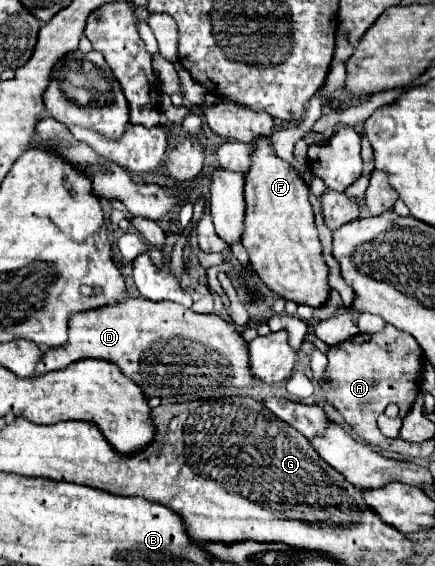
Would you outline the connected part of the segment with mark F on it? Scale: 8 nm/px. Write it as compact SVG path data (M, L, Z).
M258 136L252 144L250 168L244 176L246 218L242 236L250 266L260 280L282 298L320 306L328 298L330 286L328 266L324 264L318 230L314 226L314 212L308 202L308 186L302 176L274 152L270 138Z

